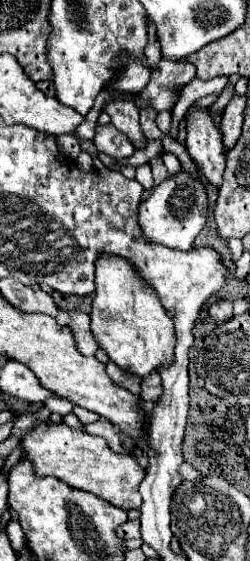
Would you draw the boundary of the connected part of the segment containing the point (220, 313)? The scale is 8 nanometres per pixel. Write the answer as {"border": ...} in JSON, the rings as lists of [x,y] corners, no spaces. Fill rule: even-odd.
{"border":[[[217,301],[209,307],[209,315],[211,319],[219,319],[219,321],[227,321],[233,317],[233,303],[231,301]]]}

